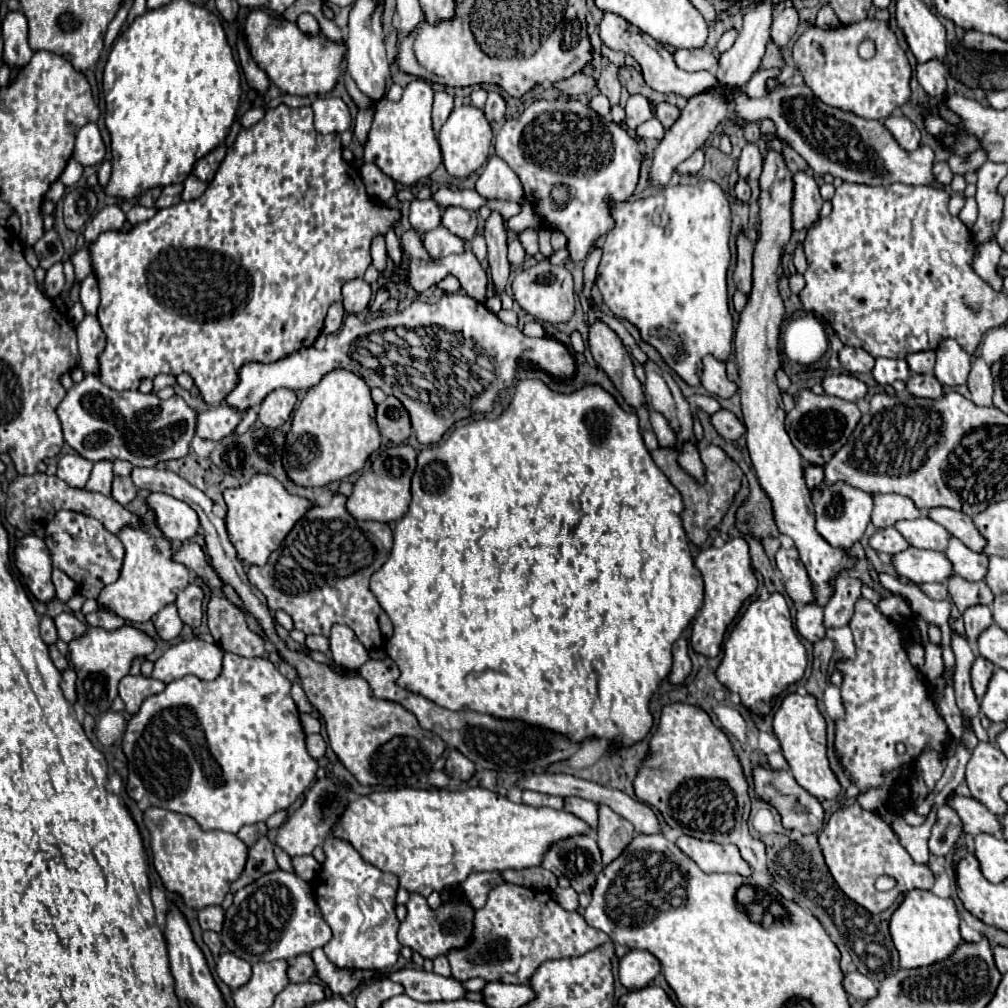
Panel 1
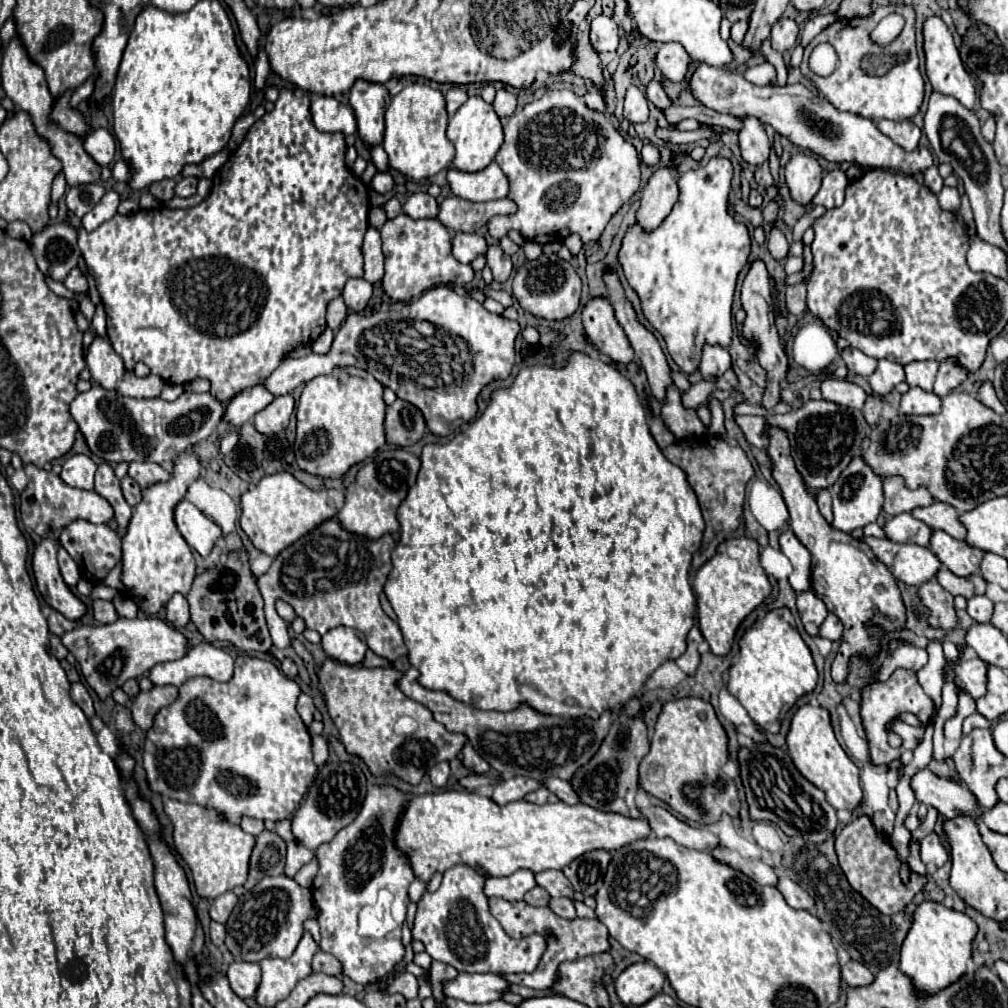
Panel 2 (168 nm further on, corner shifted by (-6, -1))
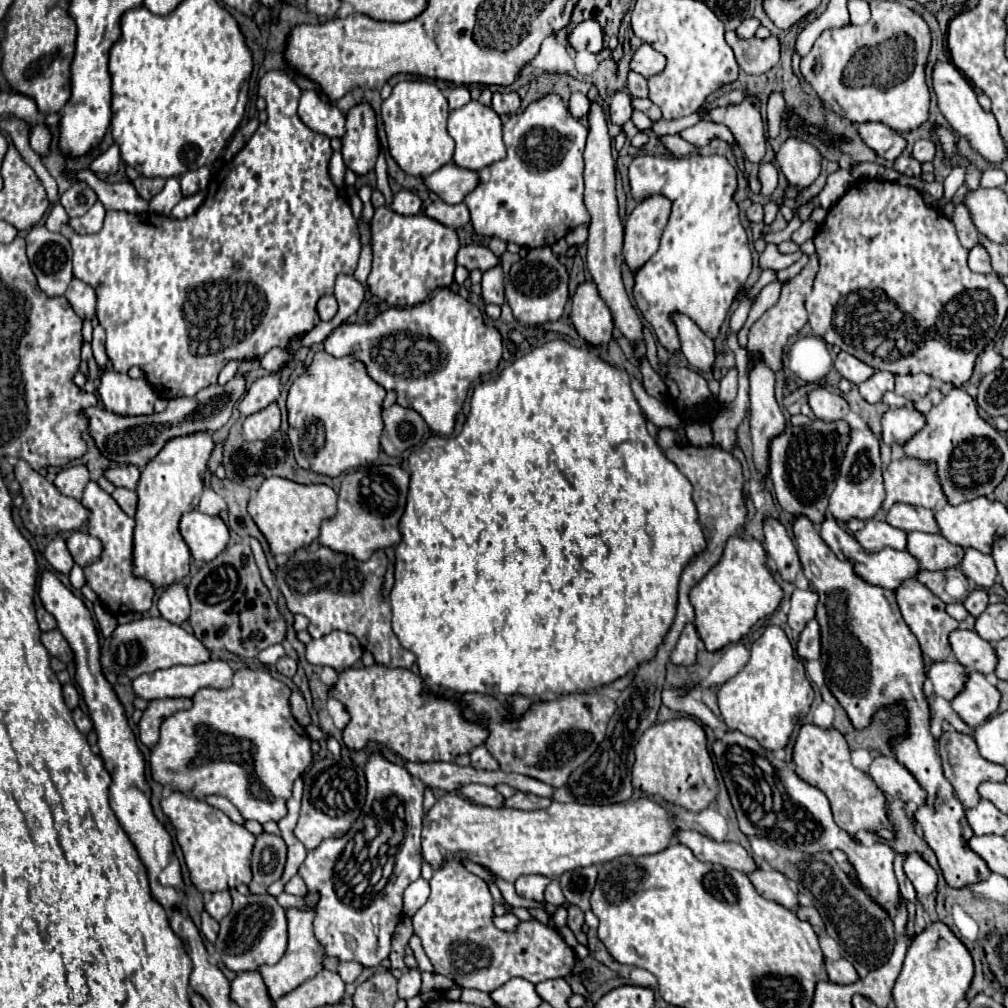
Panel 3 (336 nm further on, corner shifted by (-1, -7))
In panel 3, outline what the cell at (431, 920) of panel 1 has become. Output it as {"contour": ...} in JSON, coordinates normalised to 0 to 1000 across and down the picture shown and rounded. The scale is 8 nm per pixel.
{"contour":[[[444,854],[431,863],[426,877],[429,885],[425,895],[409,909],[409,915],[411,925],[417,929],[419,940],[435,966],[448,970],[460,980],[478,984],[488,984],[512,968],[534,976],[567,966],[573,954],[571,946],[552,921],[534,913],[516,913],[512,925],[494,923],[488,915],[490,895],[482,875],[464,865],[455,855]]]}

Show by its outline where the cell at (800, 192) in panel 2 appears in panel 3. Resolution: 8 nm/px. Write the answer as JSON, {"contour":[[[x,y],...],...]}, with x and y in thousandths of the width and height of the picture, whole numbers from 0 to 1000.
{"contour":[[[784,135],[770,151],[770,163],[788,185],[802,187],[813,173],[815,155],[804,141]]]}

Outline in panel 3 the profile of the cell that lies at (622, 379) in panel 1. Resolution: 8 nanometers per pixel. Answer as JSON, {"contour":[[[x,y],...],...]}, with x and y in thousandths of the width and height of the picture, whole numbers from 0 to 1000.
{"contour":[[[587,278],[573,282],[567,294],[565,317],[573,333],[587,343],[601,343],[607,337],[607,313]]]}

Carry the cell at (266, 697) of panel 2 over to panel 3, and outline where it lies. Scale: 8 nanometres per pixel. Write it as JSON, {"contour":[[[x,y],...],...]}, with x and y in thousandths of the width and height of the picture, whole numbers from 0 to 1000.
{"contour":[[[236,665],[232,677],[224,685],[200,683],[190,694],[190,704],[181,704],[165,712],[159,720],[159,736],[151,742],[149,762],[151,772],[159,778],[173,778],[175,784],[200,794],[206,788],[226,792],[244,813],[276,815],[284,810],[284,796],[290,790],[292,774],[308,760],[310,744],[308,730],[292,714],[288,706],[288,683],[270,673],[264,665]]]}

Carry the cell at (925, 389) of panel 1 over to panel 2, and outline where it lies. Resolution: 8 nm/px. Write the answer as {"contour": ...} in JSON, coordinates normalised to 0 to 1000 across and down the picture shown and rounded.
{"contour":[[[902,385],[896,391],[892,409],[894,411],[930,411],[934,407],[934,395],[928,389],[920,389],[916,385]]]}

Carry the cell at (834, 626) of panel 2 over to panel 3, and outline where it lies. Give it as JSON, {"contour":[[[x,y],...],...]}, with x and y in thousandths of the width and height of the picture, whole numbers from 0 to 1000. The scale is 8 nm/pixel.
{"contour":[[[810,615],[802,617],[800,623],[794,627],[790,647],[796,655],[808,655],[813,651],[813,621]]]}

